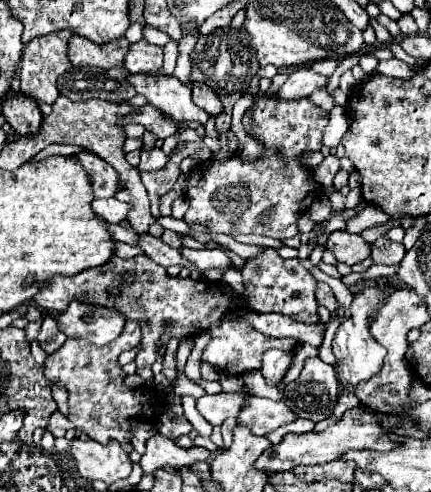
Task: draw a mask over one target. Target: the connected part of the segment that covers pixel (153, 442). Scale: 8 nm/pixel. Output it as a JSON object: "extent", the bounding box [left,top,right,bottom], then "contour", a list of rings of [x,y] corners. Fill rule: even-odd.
{"extent":[139,433,211,473],"contour":[[[155,433],[147,441],[147,451],[141,457],[139,465],[143,467],[143,473],[153,473],[165,465],[171,465],[175,469],[195,465],[197,461],[209,461],[211,453],[203,447],[191,447],[191,449],[181,449],[177,447],[171,439],[167,439],[161,433]]]}

